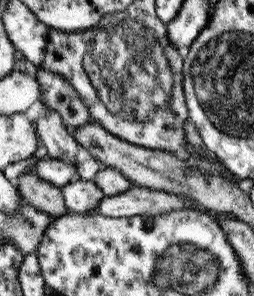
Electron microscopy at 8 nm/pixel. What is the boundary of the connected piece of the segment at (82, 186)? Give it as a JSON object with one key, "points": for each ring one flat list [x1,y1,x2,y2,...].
{"points":[[78,178,63,186,60,190,63,192,65,205,67,205,67,209,72,211,72,214,87,215,89,210,99,206,99,200,105,195,93,180,87,181]]}

